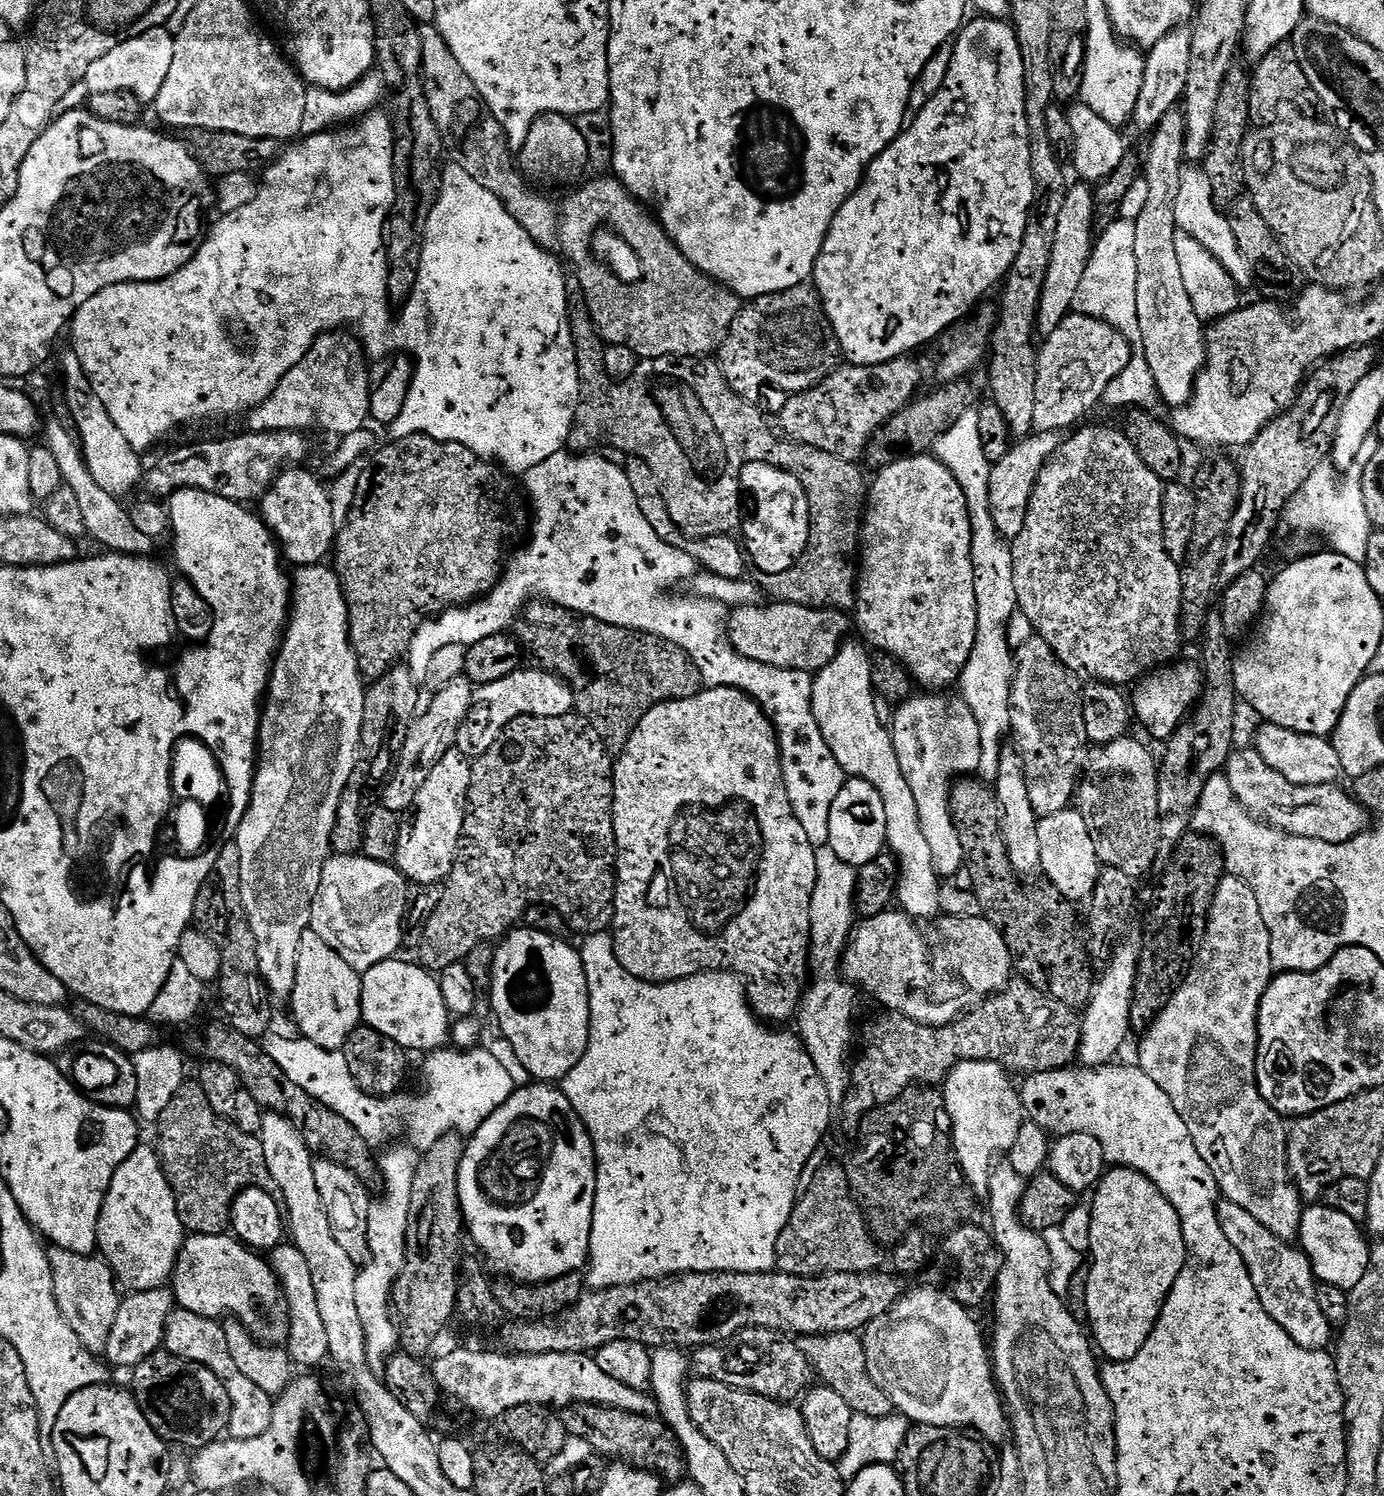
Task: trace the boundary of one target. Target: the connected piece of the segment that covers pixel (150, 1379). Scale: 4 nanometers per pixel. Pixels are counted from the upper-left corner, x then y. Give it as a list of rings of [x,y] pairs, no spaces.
[[[161,1350],[150,1354],[131,1369],[130,1376],[132,1395],[136,1397],[146,1422],[150,1422],[165,1444],[181,1444],[195,1450],[213,1444],[228,1432],[228,1423],[232,1421],[230,1394],[226,1394],[226,1386],[214,1370]]]

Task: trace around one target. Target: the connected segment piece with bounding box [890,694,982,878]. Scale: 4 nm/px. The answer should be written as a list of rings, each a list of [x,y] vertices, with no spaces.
[[[916,694],[905,700],[895,709],[890,720],[892,745],[894,754],[898,754],[898,766],[902,766],[902,774],[910,791],[914,793],[914,802],[918,802],[918,822],[922,822],[922,834],[930,845],[930,855],[934,858],[934,870],[941,878],[952,878],[956,871],[965,867],[962,838],[958,838],[958,830],[952,821],[950,810],[950,794],[957,778],[978,773],[978,761],[982,759],[982,737],[978,735],[978,722],[974,719],[974,710],[966,706],[964,697],[959,694]]]

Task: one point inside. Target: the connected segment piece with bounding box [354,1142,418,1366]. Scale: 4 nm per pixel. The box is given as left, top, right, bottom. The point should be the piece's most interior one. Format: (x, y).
(388, 1217)

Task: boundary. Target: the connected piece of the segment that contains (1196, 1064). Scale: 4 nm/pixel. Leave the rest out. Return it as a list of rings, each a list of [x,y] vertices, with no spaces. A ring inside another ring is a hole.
[[[1231,874],[1225,875],[1221,884],[1217,888],[1217,894],[1212,903],[1212,913],[1208,916],[1208,929],[1204,935],[1204,944],[1200,948],[1200,953],[1196,955],[1196,961],[1192,963],[1192,969],[1188,972],[1188,977],[1180,984],[1180,988],[1170,998],[1170,1002],[1158,1014],[1158,1018],[1143,1033],[1144,1041],[1140,1044],[1140,1060],[1138,1066],[1174,1102],[1174,1110],[1182,1114],[1182,1122],[1186,1122],[1186,1130],[1190,1130],[1190,1138],[1194,1138],[1194,1146],[1198,1146],[1198,1154],[1210,1166],[1210,1170],[1216,1179],[1216,1187],[1222,1193],[1223,1199],[1234,1202],[1242,1206],[1242,1210],[1254,1214],[1270,1234],[1289,1242],[1295,1241],[1300,1234],[1300,1214],[1302,1211],[1302,1201],[1300,1191],[1296,1189],[1296,1183],[1292,1181],[1292,1175],[1288,1169],[1288,1130],[1289,1125],[1285,1117],[1273,1110],[1270,1102],[1262,1098],[1260,1087],[1256,1081],[1256,1047],[1258,1046],[1258,1010],[1262,998],[1266,994],[1268,984],[1272,980],[1274,969],[1272,967],[1272,955],[1270,954],[1270,930],[1266,930],[1266,922],[1262,922],[1262,910],[1258,910],[1258,898],[1254,898],[1254,890],[1246,882],[1242,882],[1238,877]]]

